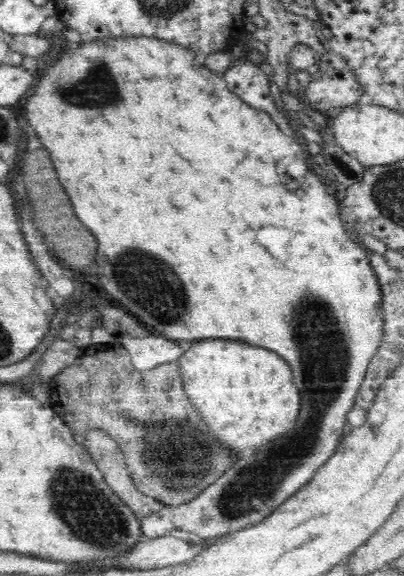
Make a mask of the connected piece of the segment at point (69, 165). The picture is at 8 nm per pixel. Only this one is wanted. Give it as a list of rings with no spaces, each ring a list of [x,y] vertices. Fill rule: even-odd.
[[[128,37],[128,38],[120,38],[118,40],[110,40],[106,39],[90,41],[90,42],[80,42],[80,44],[76,46],[69,46],[63,49],[58,54],[58,59],[53,65],[41,66],[38,74],[38,82],[36,82],[35,88],[32,90],[24,100],[26,102],[22,102],[19,110],[24,116],[26,116],[26,120],[28,120],[28,124],[36,130],[36,134],[42,138],[42,142],[44,142],[44,146],[46,146],[46,150],[50,152],[50,156],[52,156],[52,162],[54,162],[54,166],[56,166],[56,172],[58,172],[58,178],[60,178],[60,182],[62,182],[62,186],[66,188],[66,192],[70,194],[70,200],[72,200],[72,204],[74,204],[74,210],[76,210],[76,214],[78,214],[78,218],[92,232],[94,232],[94,236],[98,238],[98,246],[97,253],[95,254],[94,262],[97,263],[97,266],[100,266],[100,282],[106,286],[106,290],[108,290],[108,294],[112,294],[112,298],[116,298],[126,310],[130,310],[136,319],[142,324],[147,330],[148,334],[154,335],[157,337],[164,337],[174,342],[179,340],[185,340],[193,342],[198,342],[198,340],[232,340],[234,342],[246,342],[246,344],[250,346],[260,346],[260,348],[268,348],[268,350],[272,350],[272,352],[276,352],[276,355],[284,358],[290,366],[292,366],[292,372],[294,372],[294,384],[296,384],[296,388],[300,388],[301,394],[301,409],[300,416],[298,416],[298,422],[296,422],[296,426],[294,426],[294,430],[296,432],[286,432],[282,438],[278,438],[278,440],[274,440],[274,442],[268,443],[266,446],[263,446],[260,449],[260,454],[256,454],[255,458],[252,458],[250,462],[246,462],[246,464],[238,464],[235,467],[230,467],[225,472],[224,476],[221,476],[215,483],[208,485],[196,498],[185,502],[184,504],[179,504],[178,506],[166,506],[162,507],[162,510],[158,510],[158,512],[154,512],[154,514],[148,514],[148,516],[144,516],[141,519],[141,527],[143,534],[150,538],[163,537],[166,535],[170,535],[170,531],[174,529],[185,530],[188,532],[196,533],[204,542],[209,543],[210,541],[216,541],[217,539],[222,538],[223,535],[230,534],[232,532],[239,531],[244,527],[248,527],[250,525],[254,525],[266,518],[266,516],[270,516],[284,500],[288,500],[288,496],[292,496],[292,494],[296,494],[304,484],[308,484],[308,480],[312,480],[312,476],[316,474],[316,470],[320,468],[328,460],[336,448],[338,448],[339,442],[342,439],[342,427],[347,423],[347,416],[350,412],[350,409],[355,406],[356,397],[358,391],[360,390],[362,381],[365,379],[365,374],[372,360],[372,357],[376,355],[378,352],[378,348],[380,348],[380,344],[382,344],[382,334],[383,334],[383,326],[384,326],[384,307],[382,307],[382,289],[380,289],[380,284],[378,283],[378,277],[372,268],[369,256],[371,251],[366,249],[366,247],[361,244],[361,242],[353,236],[352,233],[344,230],[345,223],[343,220],[340,220],[340,210],[338,210],[338,202],[336,202],[336,198],[334,196],[330,196],[328,194],[328,190],[326,190],[326,186],[324,186],[324,182],[314,174],[314,172],[308,172],[306,174],[306,180],[304,180],[304,184],[298,188],[298,190],[294,190],[294,192],[290,192],[284,184],[280,184],[280,176],[278,176],[278,172],[276,172],[276,164],[280,162],[280,160],[284,160],[284,158],[306,158],[304,154],[304,150],[302,150],[302,146],[298,144],[298,140],[303,142],[300,137],[290,137],[286,136],[286,134],[282,134],[276,122],[272,120],[270,115],[263,110],[252,108],[248,103],[244,102],[237,94],[234,94],[230,89],[227,88],[225,79],[222,77],[216,76],[215,72],[211,70],[206,70],[198,60],[196,60],[196,54],[194,52],[190,52],[190,50],[186,50],[186,48],[181,47],[180,45],[169,43],[168,41],[163,41],[157,38],[150,37]],[[118,78],[118,100],[112,100],[112,98],[108,98],[108,94],[110,94],[110,80],[116,80]],[[274,234],[276,234],[276,240],[280,240],[280,236],[282,236],[282,242],[278,244],[266,244],[266,240],[268,238],[274,238]]]

